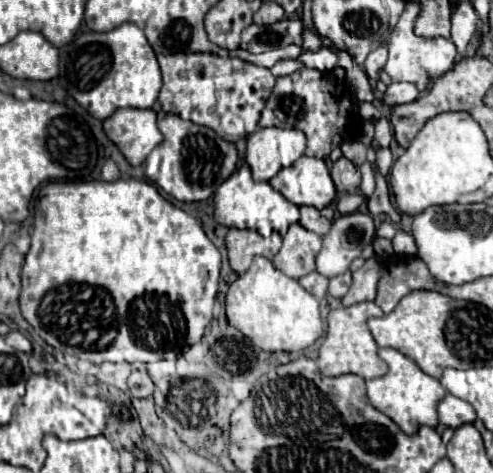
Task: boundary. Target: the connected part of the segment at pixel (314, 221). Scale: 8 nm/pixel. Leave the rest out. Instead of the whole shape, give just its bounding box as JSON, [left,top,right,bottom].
[299,207,331,235]

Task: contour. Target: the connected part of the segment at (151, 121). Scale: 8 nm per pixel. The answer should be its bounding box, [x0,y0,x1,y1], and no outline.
[103,109,163,167]

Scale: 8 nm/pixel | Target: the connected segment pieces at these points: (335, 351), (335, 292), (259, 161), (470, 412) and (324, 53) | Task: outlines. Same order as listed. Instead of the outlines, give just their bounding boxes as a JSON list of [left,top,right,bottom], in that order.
[[317,301,387,379],[329,271,351,297],[247,129,305,181],[437,395,475,429],[299,47,339,73]]

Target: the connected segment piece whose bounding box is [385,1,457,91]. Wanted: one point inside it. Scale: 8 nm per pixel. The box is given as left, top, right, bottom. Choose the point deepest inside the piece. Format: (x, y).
(430, 58)

